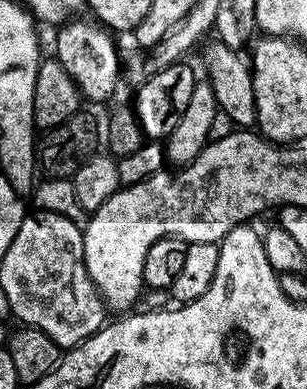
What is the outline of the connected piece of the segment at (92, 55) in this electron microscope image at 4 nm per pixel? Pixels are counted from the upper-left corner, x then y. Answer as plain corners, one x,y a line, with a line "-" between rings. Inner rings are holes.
80,16
71,22
63,23
55,31
57,62
70,72
74,84
78,84
81,99
88,102
104,102
115,95
117,86
122,82
122,66
120,70
120,54
116,51
116,42
105,27
-
88,21
88,22
87,22
-
112,37
112,38
111,38

